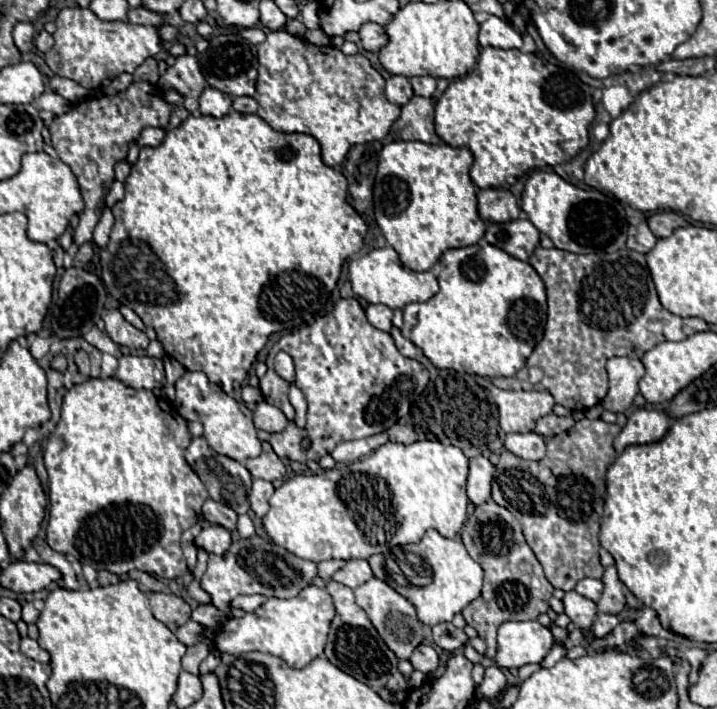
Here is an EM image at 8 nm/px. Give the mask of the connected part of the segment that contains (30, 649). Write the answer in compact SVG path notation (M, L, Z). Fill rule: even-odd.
M24 637L24 639L22 639L20 649L22 649L22 653L24 653L26 657L30 657L30 659L34 659L34 661L50 663L48 651L44 651L44 649L38 645L38 641L34 641L34 639L30 639L30 637Z

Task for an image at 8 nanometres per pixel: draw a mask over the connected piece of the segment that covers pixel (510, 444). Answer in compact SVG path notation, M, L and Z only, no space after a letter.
M512 433L506 437L506 449L528 461L538 461L546 455L546 443L538 433Z

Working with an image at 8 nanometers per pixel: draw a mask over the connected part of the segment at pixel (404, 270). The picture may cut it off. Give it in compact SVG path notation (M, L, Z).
M386 245L382 249L372 249L370 253L352 259L350 267L350 283L352 283L352 291L362 297L368 303L382 303L388 305L390 309L402 309L408 303L422 303L428 301L430 297L434 297L438 293L438 281L434 277L432 271L412 271L408 267L404 267L398 259L398 253Z

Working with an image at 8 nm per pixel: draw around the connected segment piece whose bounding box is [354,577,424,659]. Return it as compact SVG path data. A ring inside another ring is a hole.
M372 577L366 583L362 583L360 587L356 587L354 597L356 597L356 603L366 611L372 625L382 635L382 639L388 643L388 647L396 653L396 657L398 659L410 659L412 651L424 639L422 623L416 619L416 609L412 607L412 603L408 603L408 599L404 599L400 593L392 591L392 587L388 587L388 583L380 581L376 577Z

